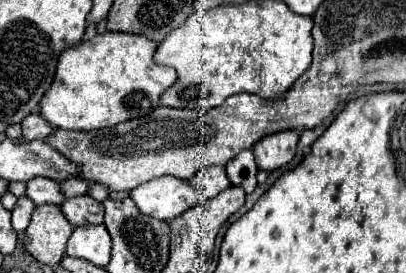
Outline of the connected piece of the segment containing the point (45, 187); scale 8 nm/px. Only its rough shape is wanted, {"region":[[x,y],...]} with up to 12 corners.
{"region":[[43,177],[27,181],[27,197],[35,205],[61,205],[59,183]]}

